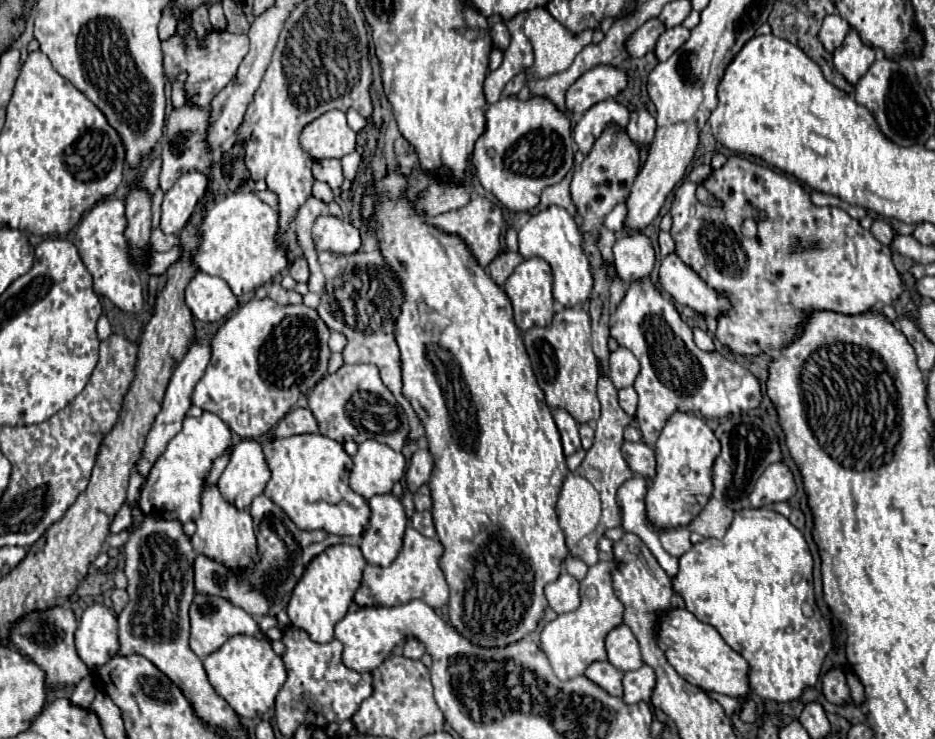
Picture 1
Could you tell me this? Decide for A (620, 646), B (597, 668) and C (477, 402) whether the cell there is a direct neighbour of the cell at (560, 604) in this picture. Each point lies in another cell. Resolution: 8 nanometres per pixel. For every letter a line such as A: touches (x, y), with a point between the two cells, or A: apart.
A: apart
B: apart
C: touches (549, 583)

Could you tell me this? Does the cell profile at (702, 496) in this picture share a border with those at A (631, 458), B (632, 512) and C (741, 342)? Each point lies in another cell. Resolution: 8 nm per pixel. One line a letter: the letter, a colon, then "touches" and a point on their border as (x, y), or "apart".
A: touches (655, 463)
B: touches (645, 511)
C: apart

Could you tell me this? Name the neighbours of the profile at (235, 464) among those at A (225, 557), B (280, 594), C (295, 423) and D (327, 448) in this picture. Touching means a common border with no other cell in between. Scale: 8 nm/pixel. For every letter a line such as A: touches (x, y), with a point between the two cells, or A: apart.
A: touches (230, 502)
B: touches (254, 498)
C: apart
D: touches (266, 465)

